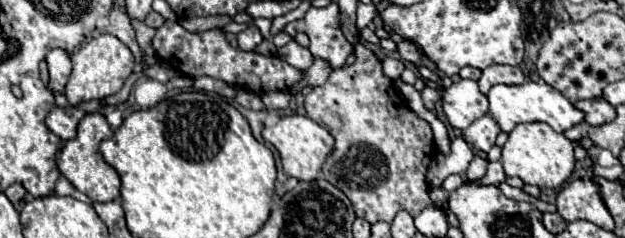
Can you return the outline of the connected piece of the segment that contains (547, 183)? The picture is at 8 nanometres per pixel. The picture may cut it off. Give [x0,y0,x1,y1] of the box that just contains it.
[501,123,573,189]

